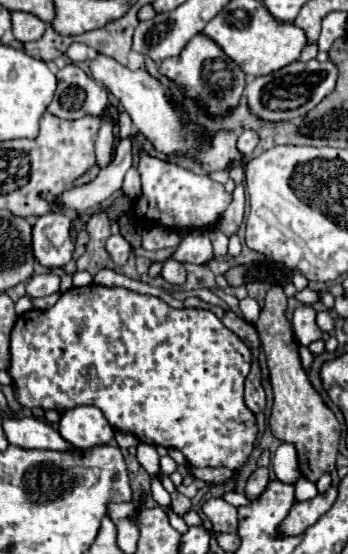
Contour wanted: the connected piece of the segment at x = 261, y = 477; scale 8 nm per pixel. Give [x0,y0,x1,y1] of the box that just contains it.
[245,468,269,500]

